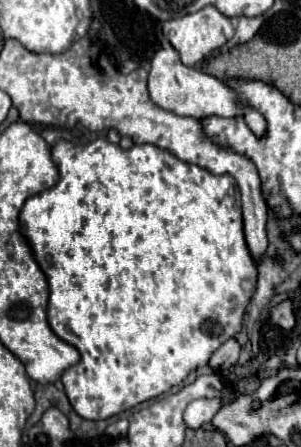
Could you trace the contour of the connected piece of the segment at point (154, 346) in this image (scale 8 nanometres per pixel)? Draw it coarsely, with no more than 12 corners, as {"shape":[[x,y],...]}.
{"shape":[[59,141],[19,225],[99,421],[243,329],[241,195]]}

